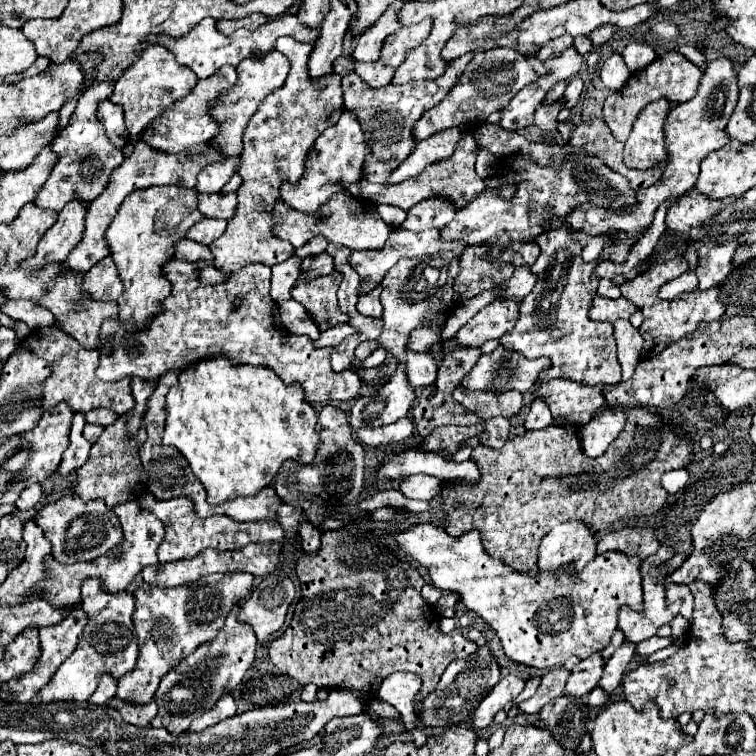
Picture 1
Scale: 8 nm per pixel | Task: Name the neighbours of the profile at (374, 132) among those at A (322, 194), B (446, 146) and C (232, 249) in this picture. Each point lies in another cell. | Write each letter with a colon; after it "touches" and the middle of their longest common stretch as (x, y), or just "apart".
A: touches (363, 139)
B: touches (404, 159)
C: touches (343, 94)

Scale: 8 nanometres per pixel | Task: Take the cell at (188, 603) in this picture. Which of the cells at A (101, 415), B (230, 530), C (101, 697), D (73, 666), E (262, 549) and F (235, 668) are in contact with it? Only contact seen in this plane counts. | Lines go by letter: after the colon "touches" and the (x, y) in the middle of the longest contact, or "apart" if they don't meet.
A: apart
B: apart
C: touches (117, 687)
D: touches (137, 637)
E: touches (195, 580)
F: touches (195, 648)

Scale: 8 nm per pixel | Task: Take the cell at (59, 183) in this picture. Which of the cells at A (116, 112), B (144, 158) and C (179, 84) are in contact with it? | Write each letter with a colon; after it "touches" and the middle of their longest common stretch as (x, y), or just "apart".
A: touches (103, 124)
B: touches (108, 182)
C: touches (112, 89)

